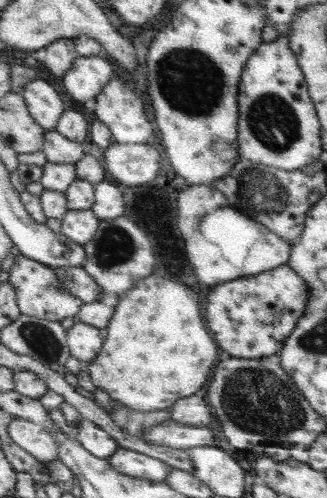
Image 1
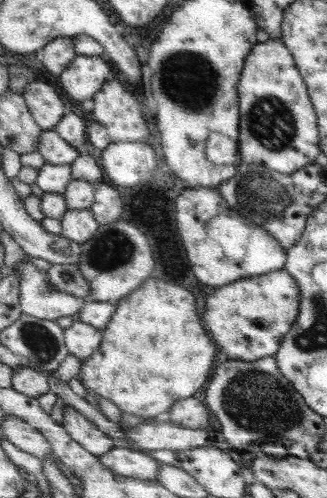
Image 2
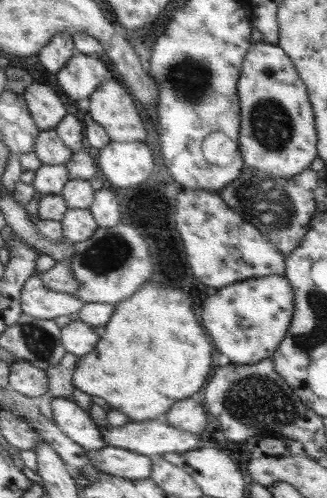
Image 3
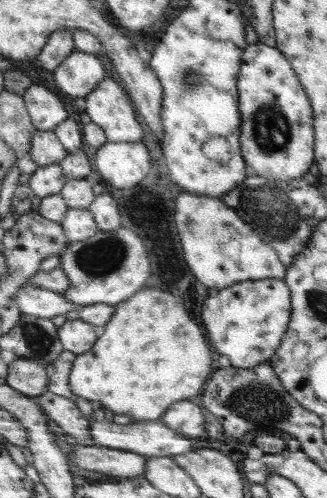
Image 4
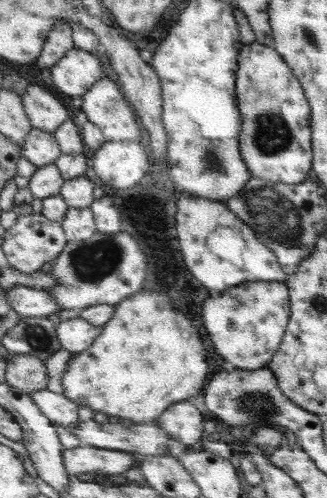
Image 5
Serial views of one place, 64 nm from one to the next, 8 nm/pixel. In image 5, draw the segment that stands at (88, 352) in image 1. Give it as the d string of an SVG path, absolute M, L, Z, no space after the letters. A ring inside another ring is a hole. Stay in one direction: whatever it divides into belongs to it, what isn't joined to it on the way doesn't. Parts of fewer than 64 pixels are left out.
M69 318L65 322L57 324L57 334L61 342L61 350L67 350L71 354L81 354L95 342L95 336L99 336L99 328L89 324L83 318Z

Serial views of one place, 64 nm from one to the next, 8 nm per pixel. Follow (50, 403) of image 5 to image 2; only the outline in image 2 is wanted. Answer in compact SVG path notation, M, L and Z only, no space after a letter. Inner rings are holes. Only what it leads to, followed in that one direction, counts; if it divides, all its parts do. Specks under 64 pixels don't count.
M65 402L61 408L61 428L67 432L71 440L75 440L93 456L105 454L113 448L113 440L109 440L105 432L99 432L99 428L87 416L83 416L79 410Z

